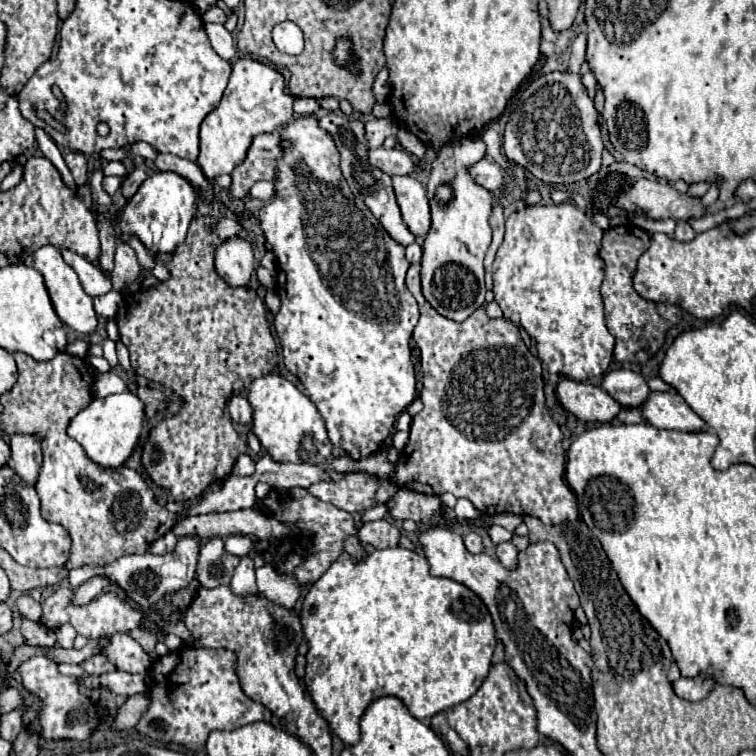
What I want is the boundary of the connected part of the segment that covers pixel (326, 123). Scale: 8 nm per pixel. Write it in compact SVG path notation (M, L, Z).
M325 111L325 113L321 113L319 125L333 137L333 141L337 145L339 161L341 161L339 167L341 167L343 177L349 183L351 191L355 195L361 195L363 197L363 201L369 207L369 211L383 223L383 227L387 229L387 233L397 243L403 243L405 247L411 245L415 241L415 235L407 229L407 225L401 219L399 205L395 201L395 193L393 193L393 187L391 187L391 177L387 173L383 173L379 167L375 167L375 165L369 163L369 145L367 145L365 137L363 137L365 123L359 121L359 119L349 119L347 115L337 113L337 111Z

